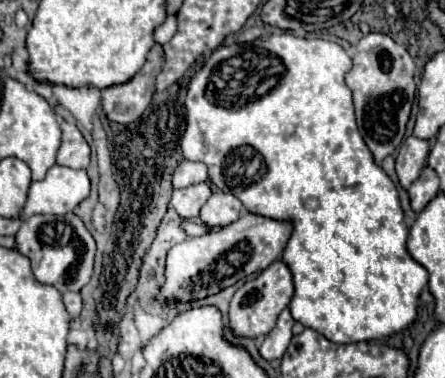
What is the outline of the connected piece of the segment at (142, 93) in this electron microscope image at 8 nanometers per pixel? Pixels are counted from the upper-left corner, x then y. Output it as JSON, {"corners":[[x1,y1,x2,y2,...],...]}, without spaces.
{"corners":[[155,44,147,56,145,66,135,74,135,78,123,86,111,86,111,90,101,92,103,114,117,122,129,124,141,118,155,92,155,76,163,68,163,48]]}

